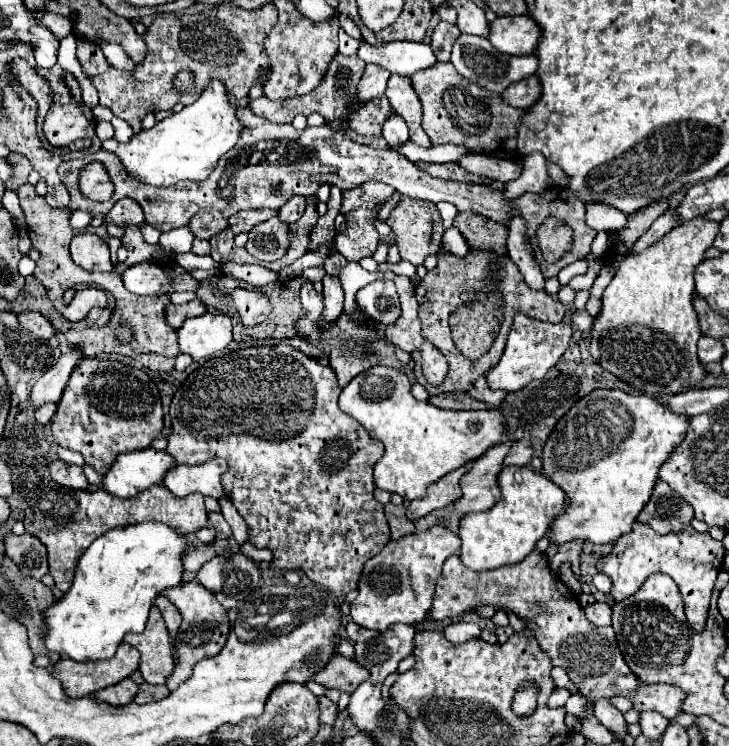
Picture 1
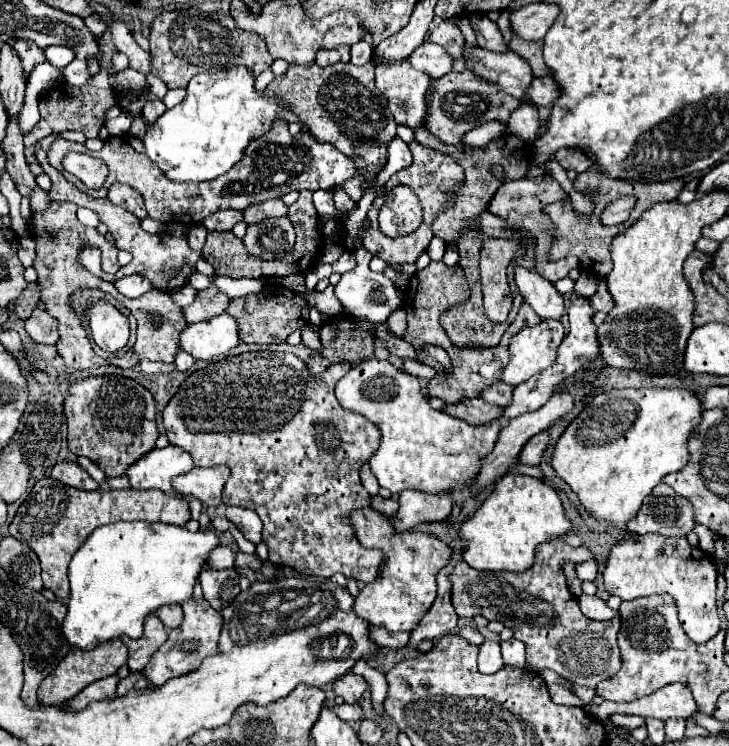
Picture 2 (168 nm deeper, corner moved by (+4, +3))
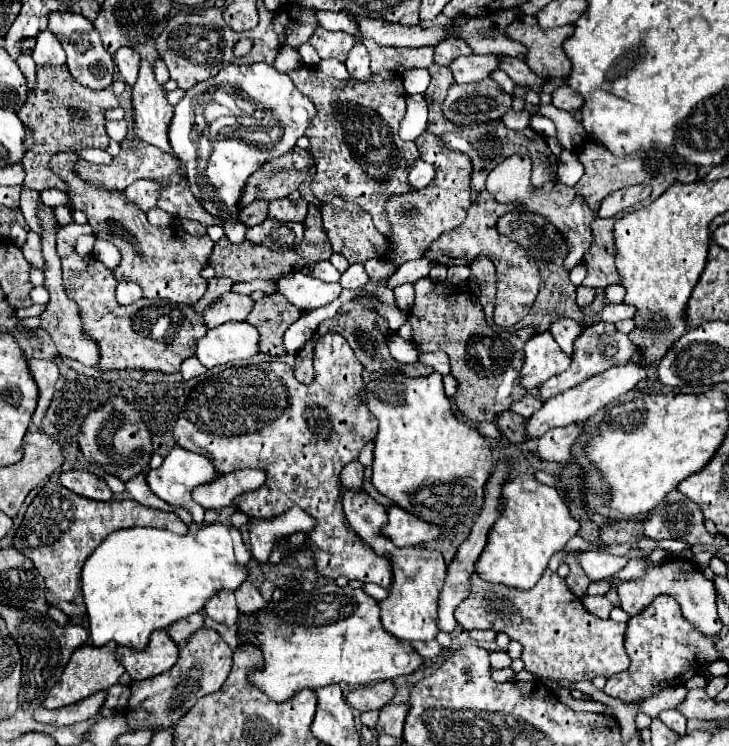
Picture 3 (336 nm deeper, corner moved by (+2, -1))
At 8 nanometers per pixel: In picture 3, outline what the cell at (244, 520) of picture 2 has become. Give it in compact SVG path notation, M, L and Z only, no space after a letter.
M300 507L288 509L286 513L272 519L250 519L250 545L254 559L258 559L260 563L268 563L268 557L280 537L296 531L310 533L314 525L314 519Z

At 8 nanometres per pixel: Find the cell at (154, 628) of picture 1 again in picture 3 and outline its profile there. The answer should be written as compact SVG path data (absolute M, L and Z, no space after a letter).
M156 631L150 637L146 651L136 653L128 647L116 647L116 659L124 665L134 681L156 677L172 669L178 661L178 647L166 631Z

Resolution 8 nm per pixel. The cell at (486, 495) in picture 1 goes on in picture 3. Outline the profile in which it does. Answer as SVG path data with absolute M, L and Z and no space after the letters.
M628 361L624 365L618 367L610 367L608 371L604 371L598 377L592 377L584 383L580 383L578 387L572 387L564 393L558 393L554 399L548 399L540 411L536 411L528 423L526 423L526 433L530 435L530 439L538 439L540 435L544 435L546 431L554 429L554 427L566 427L570 423L582 423L588 417L592 417L596 411L608 407L614 399L626 395L628 391L638 389L640 381L648 379L648 369L640 363L640 361Z

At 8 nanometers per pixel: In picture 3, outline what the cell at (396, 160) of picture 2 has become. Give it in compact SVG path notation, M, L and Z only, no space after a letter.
M416 161L408 173L408 179L410 179L410 185L416 189L428 187L434 181L434 167L426 161Z

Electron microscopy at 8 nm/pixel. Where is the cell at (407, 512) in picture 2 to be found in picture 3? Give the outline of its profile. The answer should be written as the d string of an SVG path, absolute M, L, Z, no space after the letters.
M392 507L388 511L388 523L382 527L382 537L390 539L398 547L408 545L424 545L428 541L434 541L440 535L438 525L422 523L416 515L410 515L406 511L400 511L400 507Z

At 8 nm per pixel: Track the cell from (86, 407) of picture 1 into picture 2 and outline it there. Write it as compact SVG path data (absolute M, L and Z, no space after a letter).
M108 377L78 379L68 387L64 415L68 423L68 449L94 461L106 477L124 475L134 461L154 449L160 435L152 393L130 379L118 379L118 385L108 381Z

